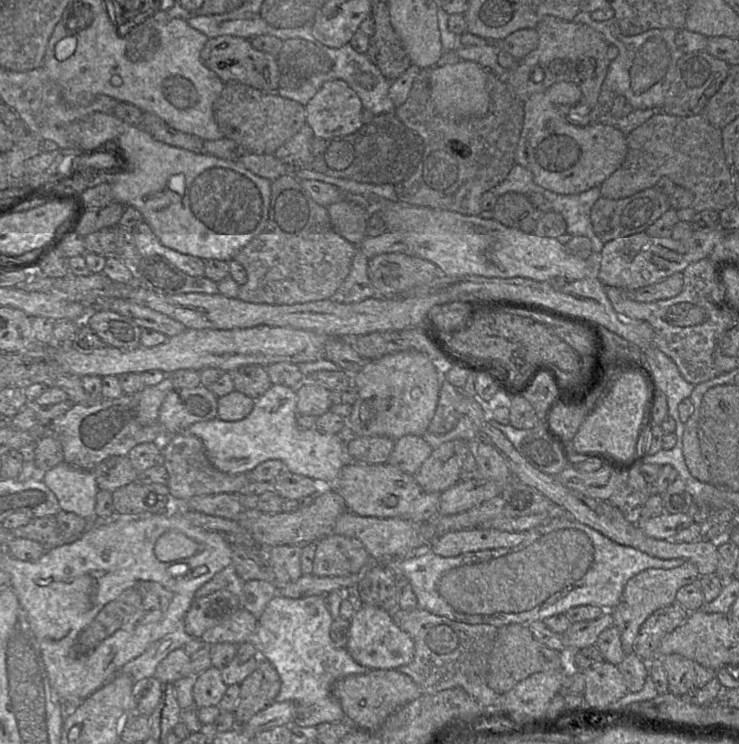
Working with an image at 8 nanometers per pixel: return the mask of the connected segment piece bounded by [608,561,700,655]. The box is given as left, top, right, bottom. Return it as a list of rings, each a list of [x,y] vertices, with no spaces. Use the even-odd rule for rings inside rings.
[[[685,561],[681,566],[672,569],[648,568],[628,580],[618,604],[612,610],[608,610],[620,632],[625,655],[633,653],[633,643],[645,620],[659,608],[674,603],[677,591],[683,586],[698,582],[699,578],[696,566]]]

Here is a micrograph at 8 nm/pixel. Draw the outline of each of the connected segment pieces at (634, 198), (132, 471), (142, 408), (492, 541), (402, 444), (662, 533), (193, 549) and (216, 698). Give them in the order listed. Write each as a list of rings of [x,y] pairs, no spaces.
[[[654,187],[640,191],[630,197],[616,200],[601,196],[591,209],[591,223],[595,233],[605,244],[617,238],[645,232],[670,208],[669,196],[660,193]]]
[[[128,455],[112,456],[100,462],[93,470],[99,490],[113,492],[137,481],[138,472]]]
[[[167,375],[159,384],[146,386],[136,395],[138,421],[147,426],[158,422],[160,407],[167,394],[174,389],[170,375]]]
[[[490,527],[452,531],[437,536],[428,549],[442,557],[486,549],[514,547],[525,539],[525,532],[508,532]]]
[[[406,435],[395,441],[388,463],[402,472],[415,475],[433,450],[422,436]]]
[[[664,512],[659,516],[650,517],[636,526],[648,537],[672,540],[677,533],[693,523],[695,523],[695,514],[669,514]]]
[[[168,531],[162,534],[154,546],[155,556],[162,562],[188,558],[202,551],[196,541],[179,531]]]
[[[211,666],[195,677],[193,699],[197,708],[218,706],[227,690],[220,669]]]

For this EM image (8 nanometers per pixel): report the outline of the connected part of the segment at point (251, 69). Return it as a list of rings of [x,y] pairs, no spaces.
[[[231,35],[210,38],[200,52],[200,60],[224,83],[240,82],[264,92],[277,92],[280,88],[280,65],[277,58],[255,49],[250,39]]]

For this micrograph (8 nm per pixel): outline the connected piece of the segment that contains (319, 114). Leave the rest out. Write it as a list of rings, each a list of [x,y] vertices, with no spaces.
[[[330,80],[325,82],[305,105],[306,123],[312,128],[314,136],[329,140],[359,130],[364,124],[362,109],[363,106],[359,96],[345,81]]]

